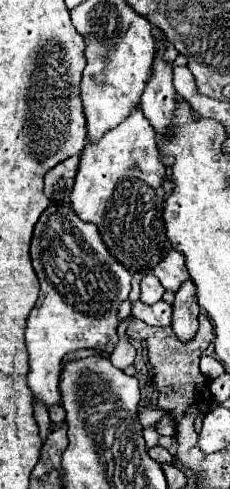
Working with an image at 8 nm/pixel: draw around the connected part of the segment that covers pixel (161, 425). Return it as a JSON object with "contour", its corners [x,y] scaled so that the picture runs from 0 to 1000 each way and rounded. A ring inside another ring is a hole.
{"contour":[[[709,847],[700,859],[683,859],[665,871],[700,892],[761,892],[761,863],[735,855],[735,847]]]}

